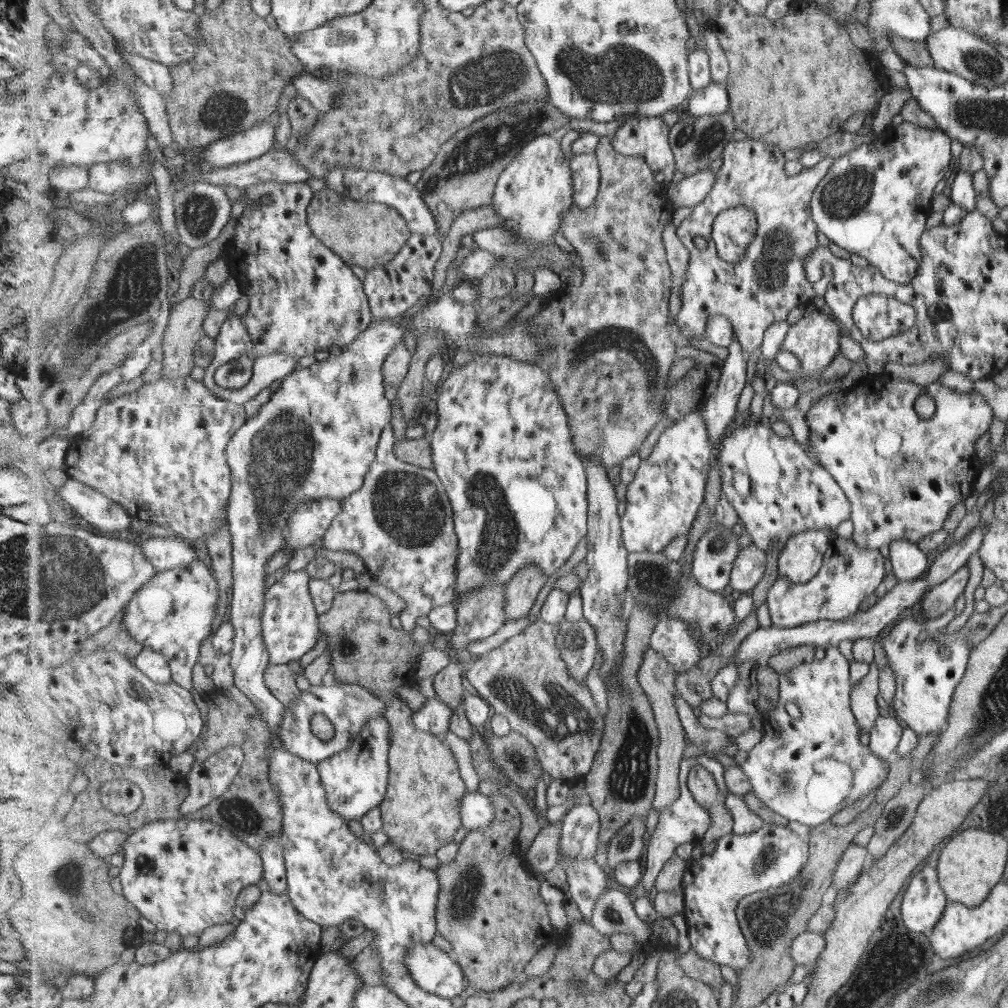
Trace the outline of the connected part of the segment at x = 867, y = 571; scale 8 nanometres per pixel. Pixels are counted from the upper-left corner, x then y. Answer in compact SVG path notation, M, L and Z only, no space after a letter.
M829 532L831 543L821 570L804 584L793 583L789 576L779 576L768 595L772 624L778 628L798 628L819 620L844 620L859 612L861 604L873 596L875 586L883 578L883 558L878 548L859 548L852 537L838 538Z

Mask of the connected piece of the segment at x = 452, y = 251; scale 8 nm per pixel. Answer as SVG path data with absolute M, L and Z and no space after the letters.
M491 205L465 211L455 219L448 234L442 237L443 252L441 252L441 258L437 260L435 274L433 274L433 286L428 294L437 294L441 289L447 266L451 265L451 261L455 259L456 251L462 246L461 240L465 234L474 234L479 230L501 227L503 222L505 219Z

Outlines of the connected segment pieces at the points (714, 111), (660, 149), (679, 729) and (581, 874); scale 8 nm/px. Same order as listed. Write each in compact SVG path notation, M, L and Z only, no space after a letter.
M713 81L703 89L693 90L688 102L688 113L695 117L727 114L730 112L730 102L726 84Z
M661 116L631 117L616 131L612 138L612 146L614 150L621 155L641 156L646 160L646 163L653 168L653 173L654 176L657 176L657 181L671 184L673 174L675 174L675 170L677 169L676 157L670 144L671 132L672 127L667 126Z
M652 647L645 654L642 668L638 672L639 683L643 686L643 690L652 704L656 722L660 729L659 772L654 802L655 810L659 814L665 810L665 806L681 797L679 773L681 773L681 761L683 761L683 754L685 754L687 744L685 744L686 732L682 726L679 712L677 712L677 706L675 706L675 695L678 692L677 676L677 672L672 668L672 665L665 661L664 657Z
M565 855L559 857L568 873L570 899L577 905L583 921L586 921L593 916L597 901L610 890L607 888L609 872L595 860L583 862Z

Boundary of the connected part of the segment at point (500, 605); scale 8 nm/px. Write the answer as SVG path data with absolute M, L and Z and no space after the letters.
M508 584L488 587L461 598L458 624L451 633L453 651L461 651L473 642L489 638L507 624L504 612L506 586Z

